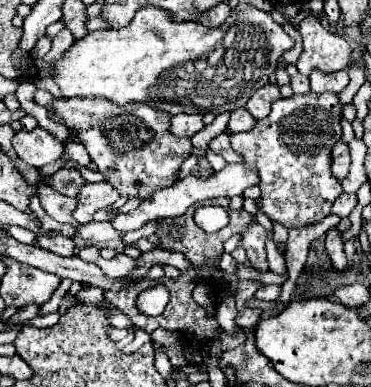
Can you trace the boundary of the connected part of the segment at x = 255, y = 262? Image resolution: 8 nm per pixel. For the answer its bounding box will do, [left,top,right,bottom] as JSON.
[242,220,268,272]

